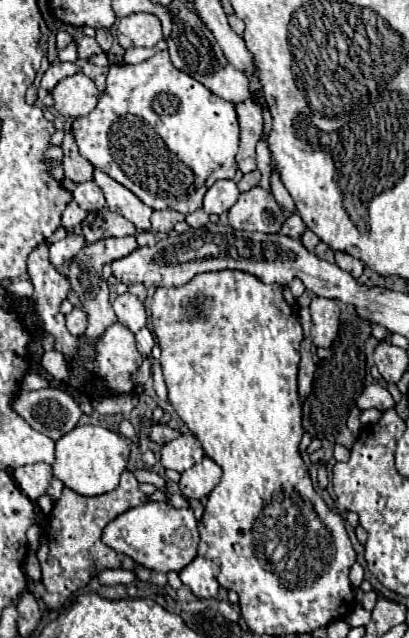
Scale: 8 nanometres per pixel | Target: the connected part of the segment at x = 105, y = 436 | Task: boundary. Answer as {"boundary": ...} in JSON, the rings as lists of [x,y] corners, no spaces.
{"boundary":[[[83,424],[63,434],[55,444],[55,462],[51,470],[53,476],[61,480],[67,488],[75,490],[81,496],[99,496],[117,488],[119,476],[125,470],[129,458],[129,446],[119,434],[103,426]]]}

